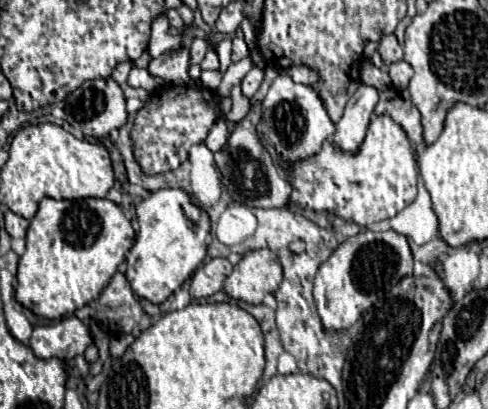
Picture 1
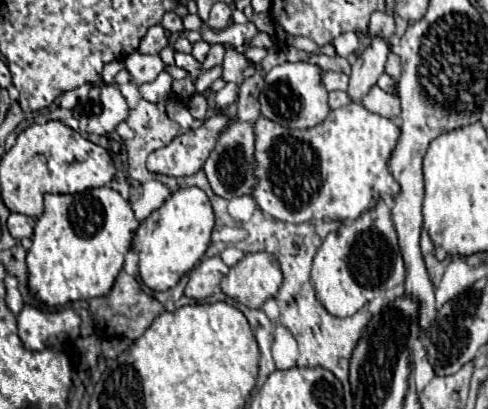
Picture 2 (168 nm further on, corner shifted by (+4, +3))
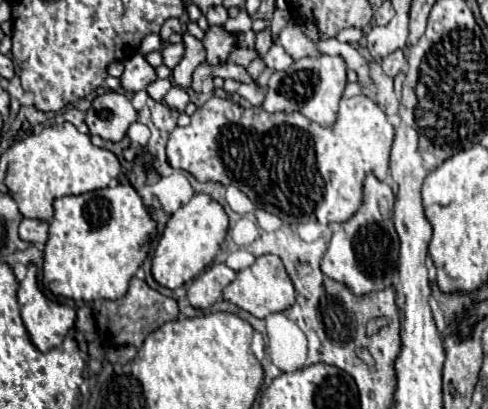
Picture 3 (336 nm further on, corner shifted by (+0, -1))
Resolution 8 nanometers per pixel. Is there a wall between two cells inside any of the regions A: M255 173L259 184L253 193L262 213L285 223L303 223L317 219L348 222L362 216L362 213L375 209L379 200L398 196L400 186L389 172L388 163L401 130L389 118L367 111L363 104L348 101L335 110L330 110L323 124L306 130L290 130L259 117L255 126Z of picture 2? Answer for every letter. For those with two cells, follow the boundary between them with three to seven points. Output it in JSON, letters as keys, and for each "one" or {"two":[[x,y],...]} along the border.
{"A":"one"}

